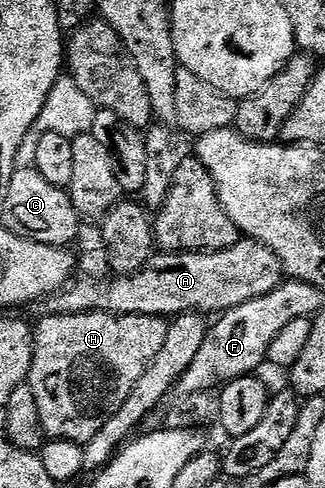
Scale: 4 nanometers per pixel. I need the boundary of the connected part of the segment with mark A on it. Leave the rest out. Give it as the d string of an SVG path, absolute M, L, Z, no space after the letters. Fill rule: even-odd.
M239 239L236 246L219 252L162 252L150 257L132 276L115 275L105 282L75 279L45 301L51 316L78 316L81 312L109 312L115 316L223 314L242 303L268 294L284 280L282 263L259 240Z

